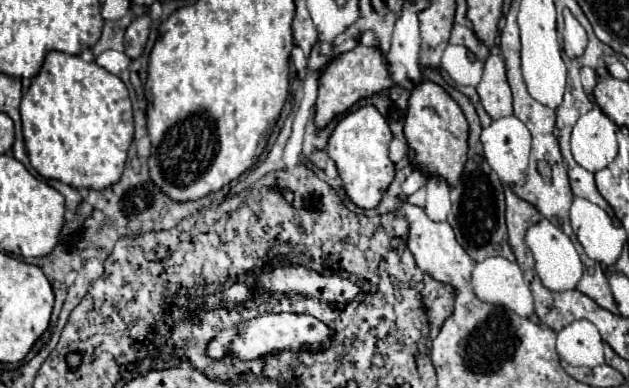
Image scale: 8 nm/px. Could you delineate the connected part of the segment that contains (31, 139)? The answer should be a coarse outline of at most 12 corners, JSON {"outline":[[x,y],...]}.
{"outline":[[52,51],[22,97],[30,163],[74,189],[120,181],[120,77]]}

